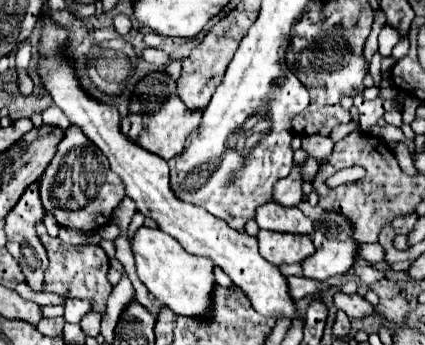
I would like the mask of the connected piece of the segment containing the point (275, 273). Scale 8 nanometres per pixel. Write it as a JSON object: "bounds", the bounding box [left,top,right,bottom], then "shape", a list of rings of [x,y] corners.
{"bounds":[40,20,296,320],"shape":[[[50,20],[44,22],[42,30],[44,34],[40,44],[40,74],[44,78],[46,90],[50,92],[54,104],[70,118],[70,122],[74,126],[80,126],[84,134],[106,154],[106,158],[110,160],[110,168],[124,180],[126,194],[136,202],[136,210],[146,218],[152,218],[162,232],[176,238],[186,252],[212,258],[216,266],[220,266],[234,280],[234,284],[248,296],[252,308],[258,310],[258,314],[274,318],[290,318],[290,320],[296,318],[296,302],[290,296],[288,280],[276,266],[268,264],[260,256],[256,236],[250,236],[246,232],[236,232],[224,220],[220,218],[216,220],[216,216],[212,220],[212,214],[202,210],[200,206],[178,200],[170,190],[168,162],[156,154],[150,154],[148,150],[142,150],[138,144],[130,142],[120,132],[118,110],[114,106],[92,100],[80,88],[70,58],[66,58],[60,52],[64,48],[64,42],[68,40],[70,30],[56,26]]]}

